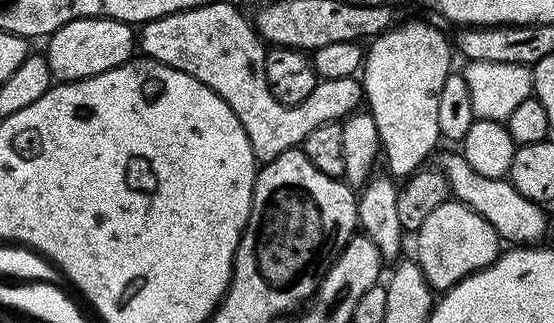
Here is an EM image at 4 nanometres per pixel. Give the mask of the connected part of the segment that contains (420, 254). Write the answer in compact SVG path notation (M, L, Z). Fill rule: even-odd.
M448 200L441 204L441 208L435 209L426 218L425 224L421 224L414 238L414 257L435 292L446 292L469 275L491 266L501 253L501 239L493 224L457 200Z

